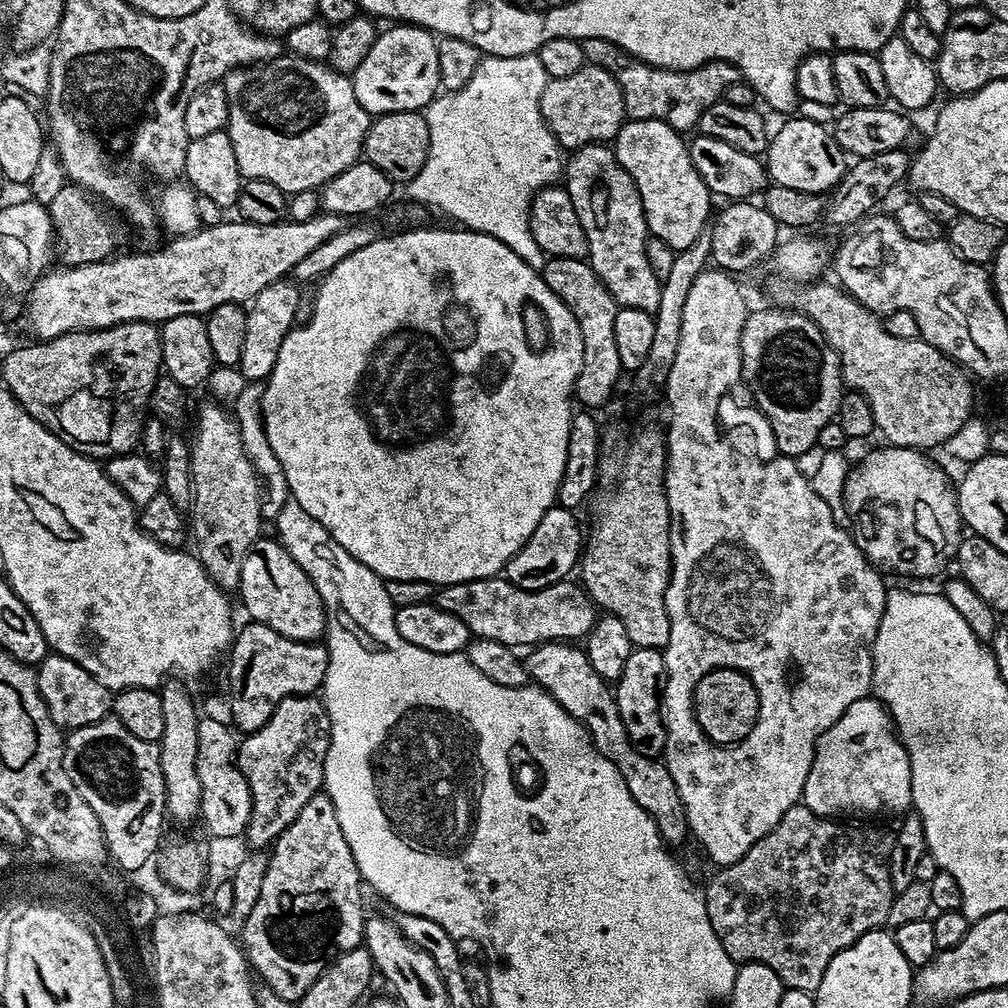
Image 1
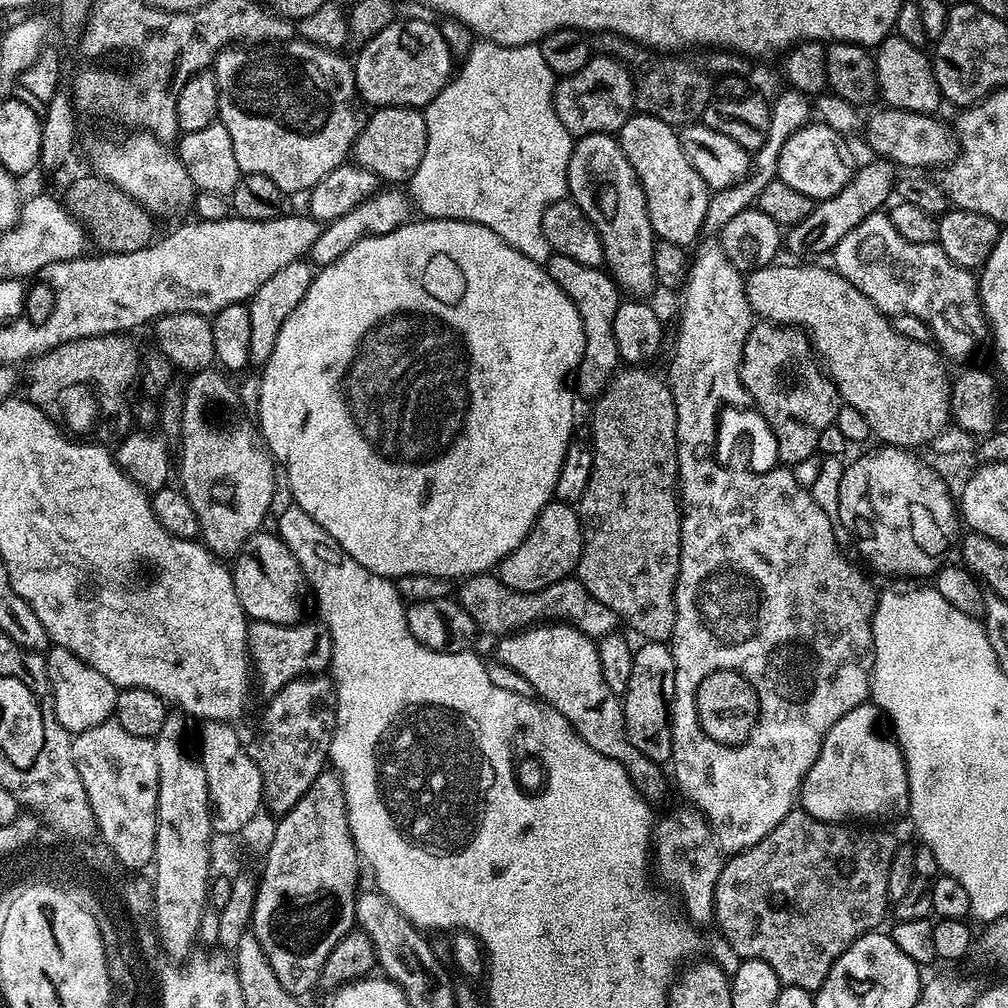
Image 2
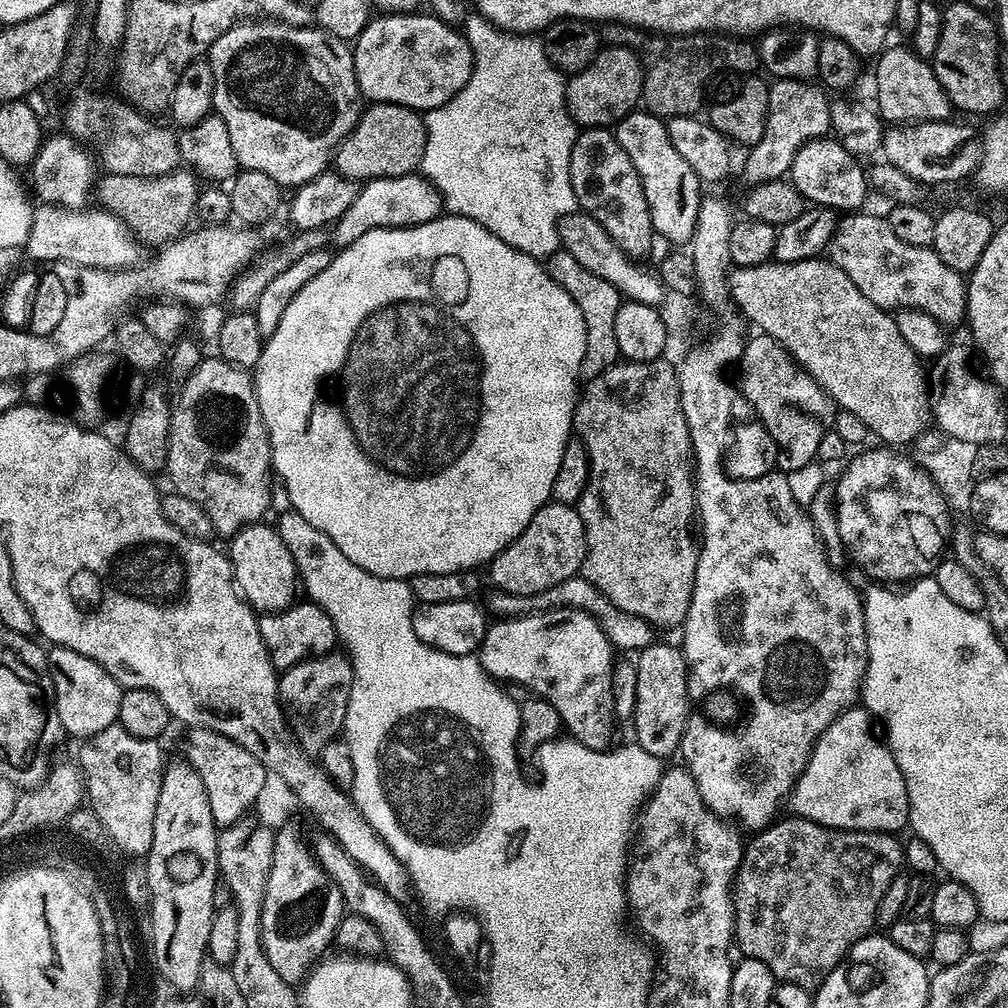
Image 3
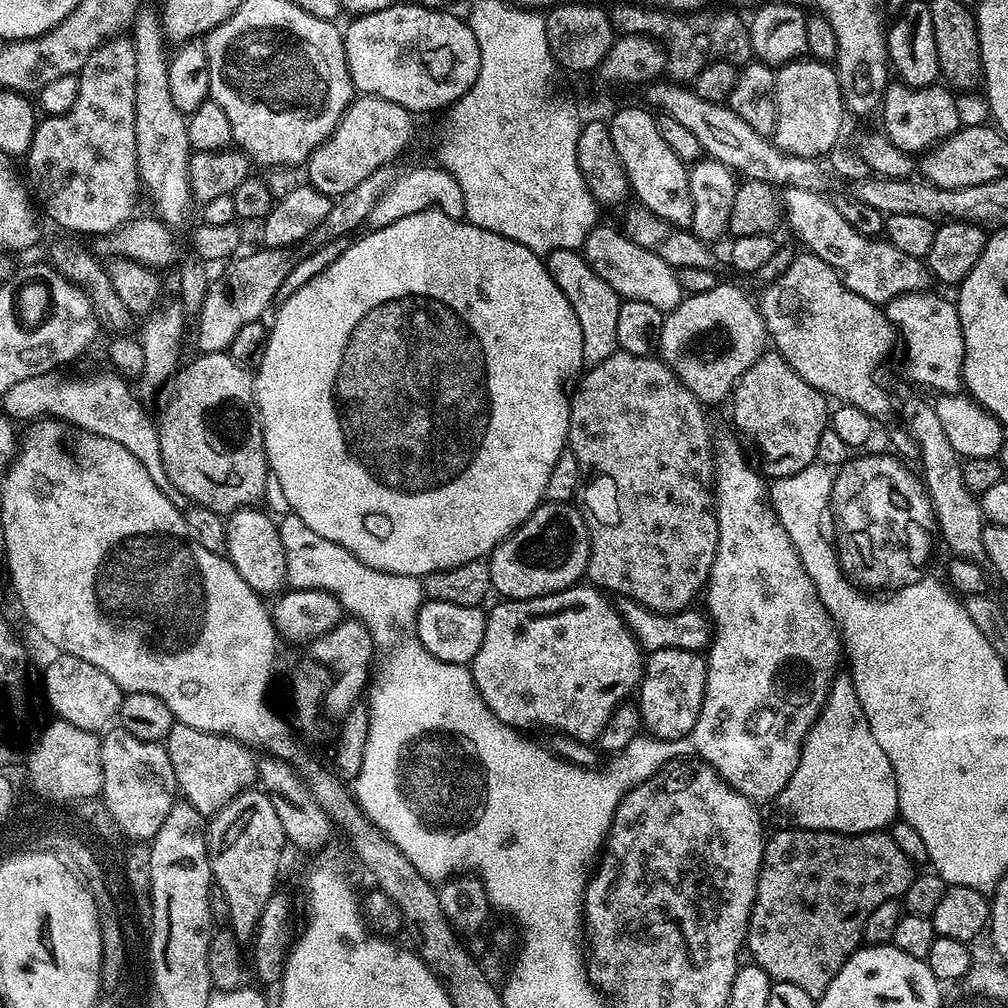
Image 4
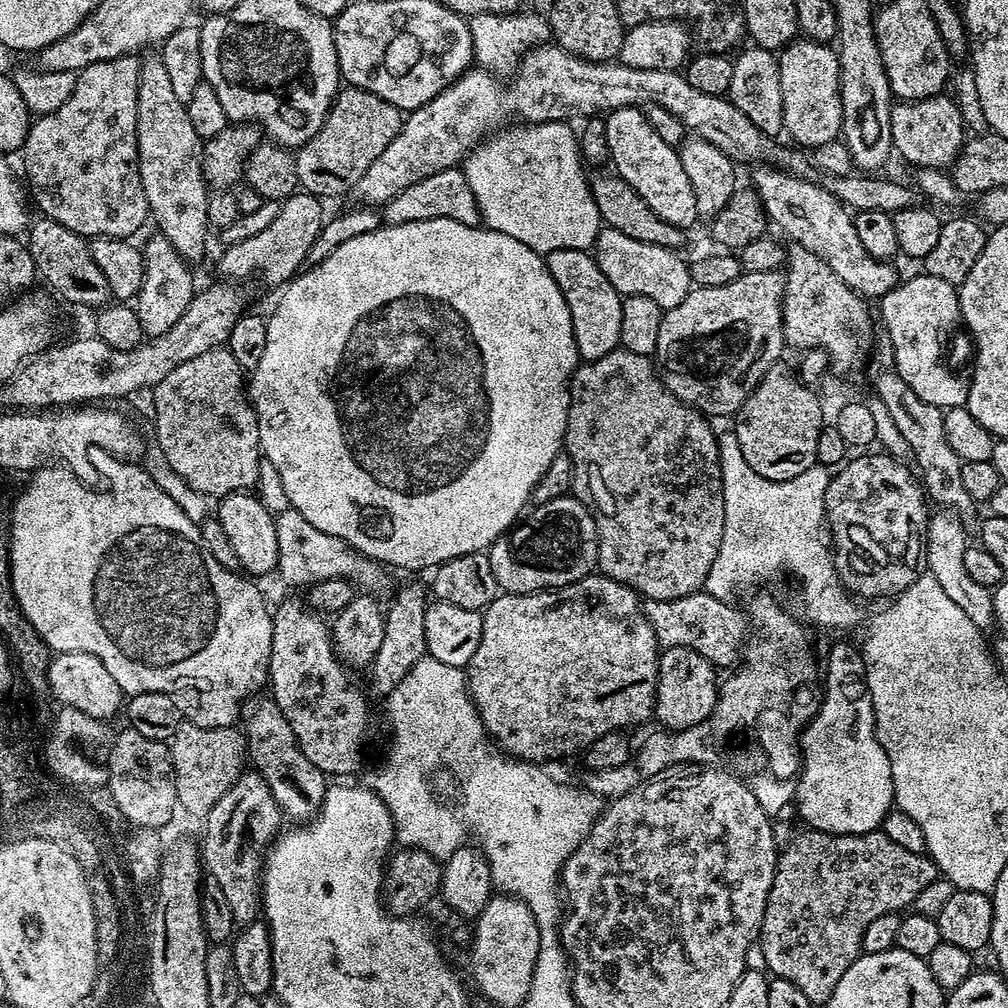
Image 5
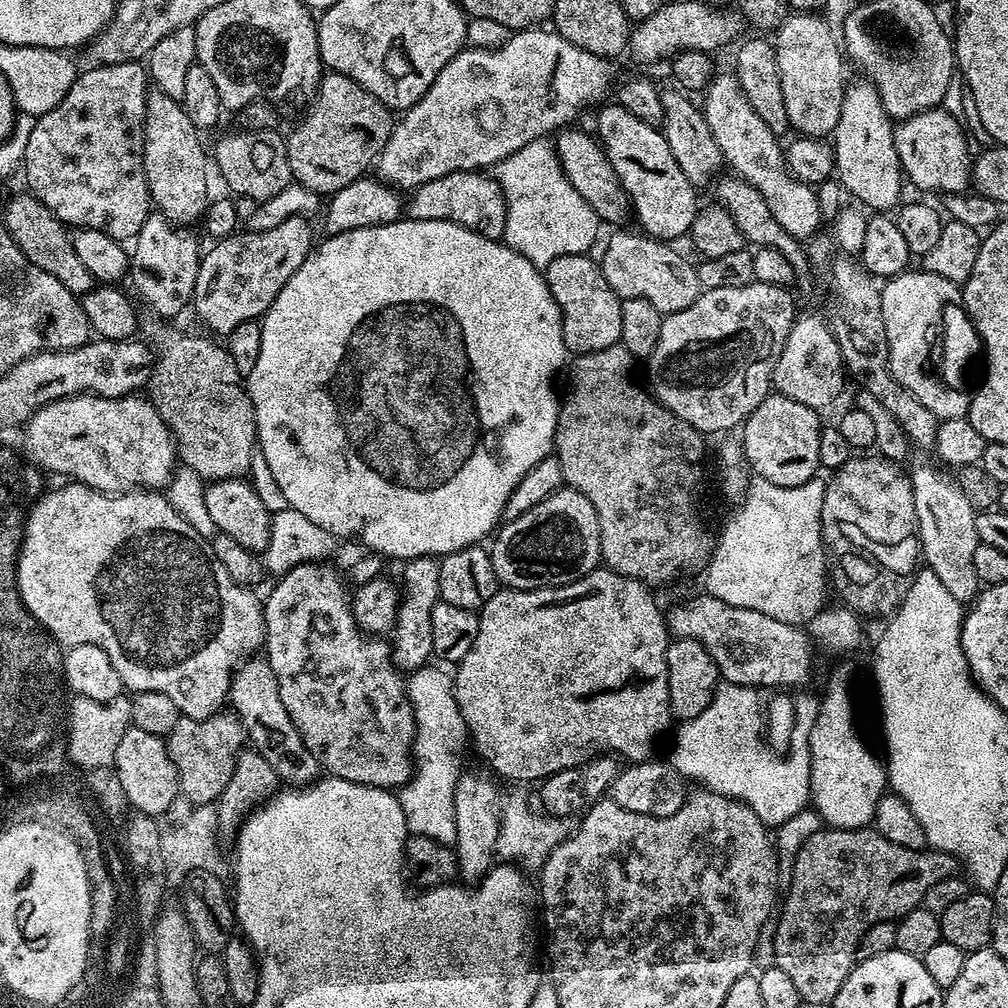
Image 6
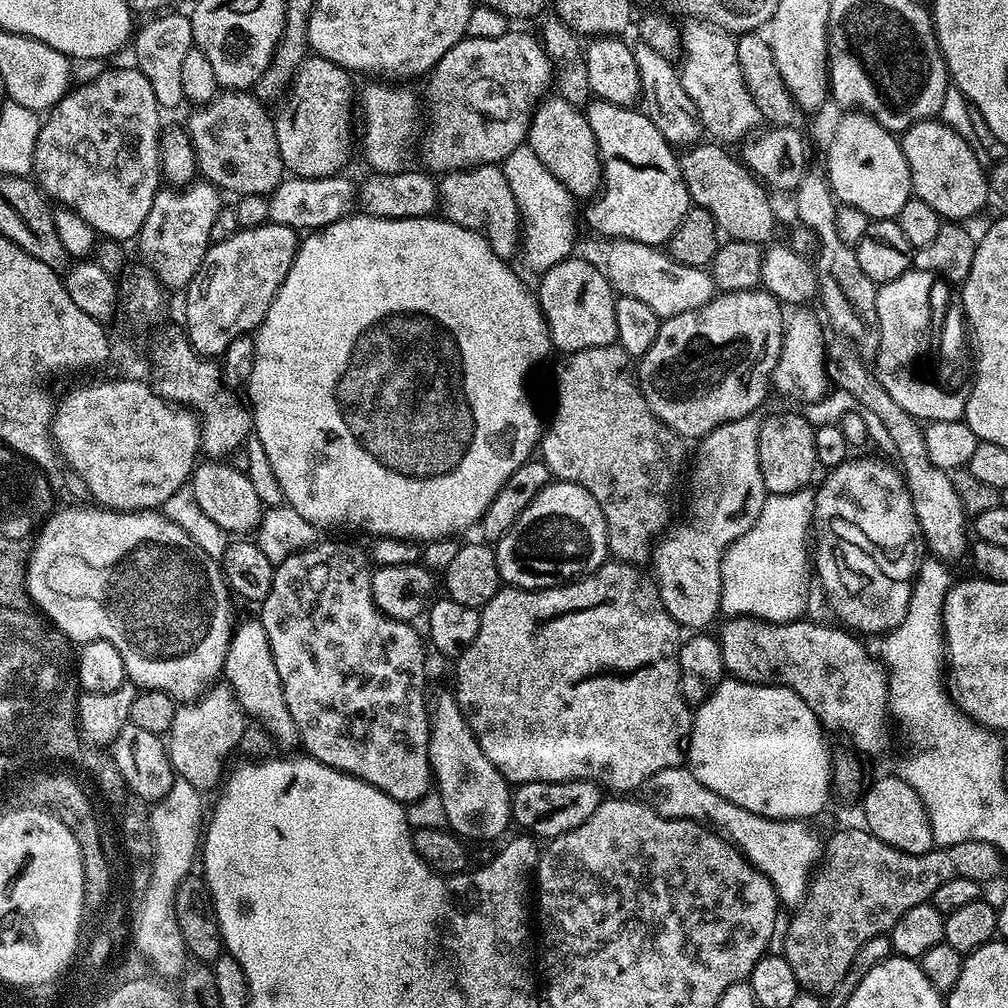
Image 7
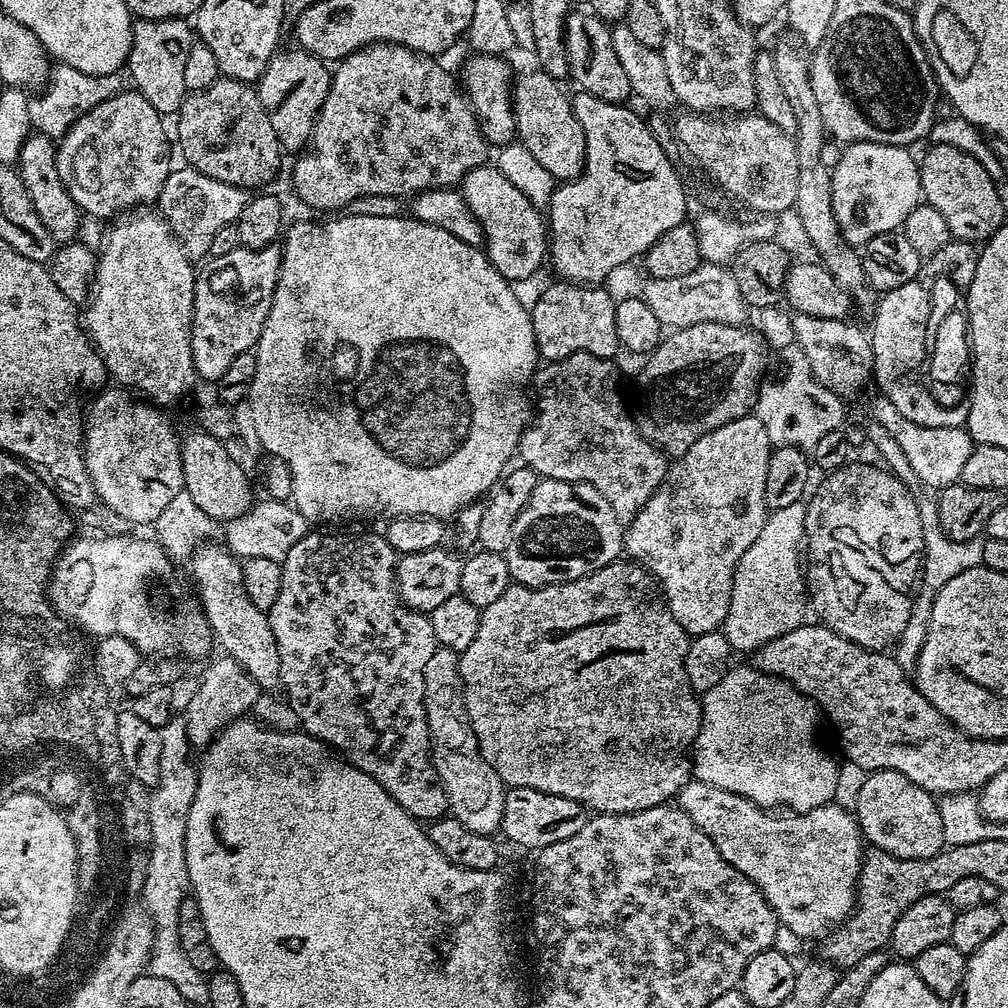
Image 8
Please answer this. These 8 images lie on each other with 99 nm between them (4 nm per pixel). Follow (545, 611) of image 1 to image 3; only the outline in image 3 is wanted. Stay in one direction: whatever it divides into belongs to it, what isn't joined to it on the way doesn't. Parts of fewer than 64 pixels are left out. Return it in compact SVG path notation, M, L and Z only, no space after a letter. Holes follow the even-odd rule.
M579 574L566 578L566 582L558 582L558 586L540 592L536 596L515 596L502 591L497 591L495 595L492 608L497 612L495 615L500 618L523 616L530 612L543 612L550 608L581 608L599 621L613 649L620 651L621 648L624 651L621 653L624 654L638 654L644 648L649 648L657 639L657 629L650 622L646 622L646 618L638 618L638 614L630 614L614 606L614 602L610 602L610 598L606 598L606 594L602 594L602 590L594 586L594 582L590 582L585 576Z

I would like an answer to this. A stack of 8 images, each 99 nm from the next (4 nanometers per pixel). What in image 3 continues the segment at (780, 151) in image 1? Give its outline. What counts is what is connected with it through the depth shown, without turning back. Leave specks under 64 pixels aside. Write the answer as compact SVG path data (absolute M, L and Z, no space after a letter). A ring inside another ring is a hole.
M821 138L804 144L793 160L790 179L805 201L840 214L852 214L863 209L860 207L864 199L870 196L865 165L848 153L836 138Z

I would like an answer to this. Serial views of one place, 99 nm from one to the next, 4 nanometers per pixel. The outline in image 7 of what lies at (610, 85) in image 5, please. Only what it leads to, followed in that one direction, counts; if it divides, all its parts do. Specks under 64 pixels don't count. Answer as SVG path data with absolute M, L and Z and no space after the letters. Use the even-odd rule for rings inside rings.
M509 30L496 39L466 36L456 43L443 55L430 74L430 79L432 79L430 88L432 92L432 121L429 124L427 121L426 131L422 136L422 147L418 152L419 159L420 156L424 159L423 167L432 174L447 174L459 172L465 168L475 168L481 164L499 165L515 148L521 147L525 143L536 105L547 95L545 92L552 82L552 69L554 66L550 57L542 47L541 41L533 33L532 35L522 34L515 30Z

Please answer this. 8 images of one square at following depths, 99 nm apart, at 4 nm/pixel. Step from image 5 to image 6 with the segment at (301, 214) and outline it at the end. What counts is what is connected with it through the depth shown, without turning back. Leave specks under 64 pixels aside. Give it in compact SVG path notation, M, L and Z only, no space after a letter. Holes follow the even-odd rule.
M298 215L294 218L286 218L282 226L274 226L274 230L262 230L261 232L245 231L245 236L231 234L217 239L212 249L203 253L196 279L196 291L194 293L194 308L196 304L196 316L209 328L211 335L216 338L226 338L238 326L247 320L256 320L263 317L268 307L274 302L274 298L286 286L286 282L302 266L302 262L308 257L308 253L314 247L312 240L312 228L305 217Z

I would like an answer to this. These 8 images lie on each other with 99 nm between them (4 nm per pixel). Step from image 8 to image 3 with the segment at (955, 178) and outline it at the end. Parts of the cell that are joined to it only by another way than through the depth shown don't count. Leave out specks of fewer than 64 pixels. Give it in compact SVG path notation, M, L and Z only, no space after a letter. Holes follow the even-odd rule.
M885 47L884 51L874 60L874 64L876 64L876 103L874 104L878 109L880 119L892 126L925 124L949 119L953 115L954 109L946 90L942 90L942 82L938 82L931 63L925 57L916 55L911 47L892 47Z

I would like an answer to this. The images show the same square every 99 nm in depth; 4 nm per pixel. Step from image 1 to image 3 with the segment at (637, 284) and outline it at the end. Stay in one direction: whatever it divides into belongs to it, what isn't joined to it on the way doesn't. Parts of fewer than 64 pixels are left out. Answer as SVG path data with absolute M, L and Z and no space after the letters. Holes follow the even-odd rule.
M585 128L579 133L571 150L570 158L571 188L576 195L576 203L579 211L585 212L627 256L633 258L644 258L652 248L654 233L652 230L652 219L650 218L650 206L646 202L646 194L642 190L642 182L638 170L634 170L634 162L630 162L630 154L622 150L622 146L616 140L615 131L607 128Z

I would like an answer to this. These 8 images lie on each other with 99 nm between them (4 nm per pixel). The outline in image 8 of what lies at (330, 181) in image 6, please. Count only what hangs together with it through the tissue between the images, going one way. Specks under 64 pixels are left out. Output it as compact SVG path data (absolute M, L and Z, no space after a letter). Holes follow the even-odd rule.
M292 46L289 52L280 50L270 58L258 81L258 91L260 101L269 111L274 134L278 134L278 142L285 153L299 153L309 143L316 116L320 113L331 85L332 72L329 65L312 52Z

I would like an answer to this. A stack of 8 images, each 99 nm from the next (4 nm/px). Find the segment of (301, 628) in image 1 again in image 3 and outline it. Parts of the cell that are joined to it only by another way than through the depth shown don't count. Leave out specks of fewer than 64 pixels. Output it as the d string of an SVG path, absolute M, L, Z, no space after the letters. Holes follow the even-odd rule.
M268 522L247 524L231 537L229 544L232 545L226 548L226 555L232 562L232 579L249 606L260 614L292 607L297 599L296 588L298 592L296 563L290 558L290 550L286 550L279 531Z

